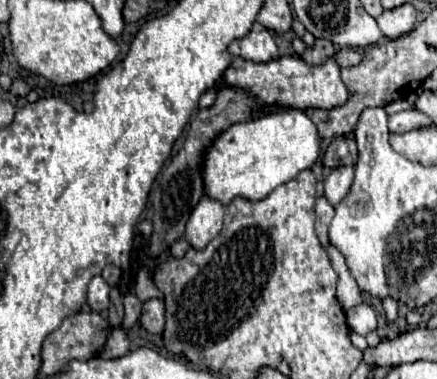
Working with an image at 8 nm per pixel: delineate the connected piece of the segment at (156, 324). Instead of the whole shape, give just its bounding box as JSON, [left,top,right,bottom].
[140,299,164,335]

